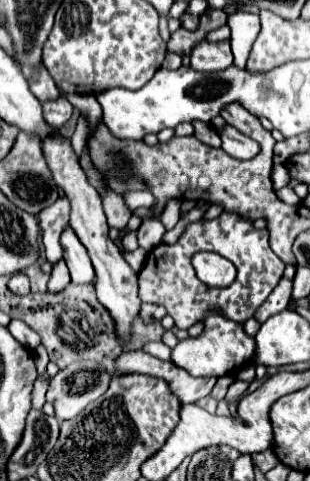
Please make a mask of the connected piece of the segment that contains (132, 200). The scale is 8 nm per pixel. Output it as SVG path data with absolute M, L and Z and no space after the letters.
M132 191L124 195L124 203L128 205L128 209L138 209L138 207L148 207L146 203L152 203L154 197L148 191Z

